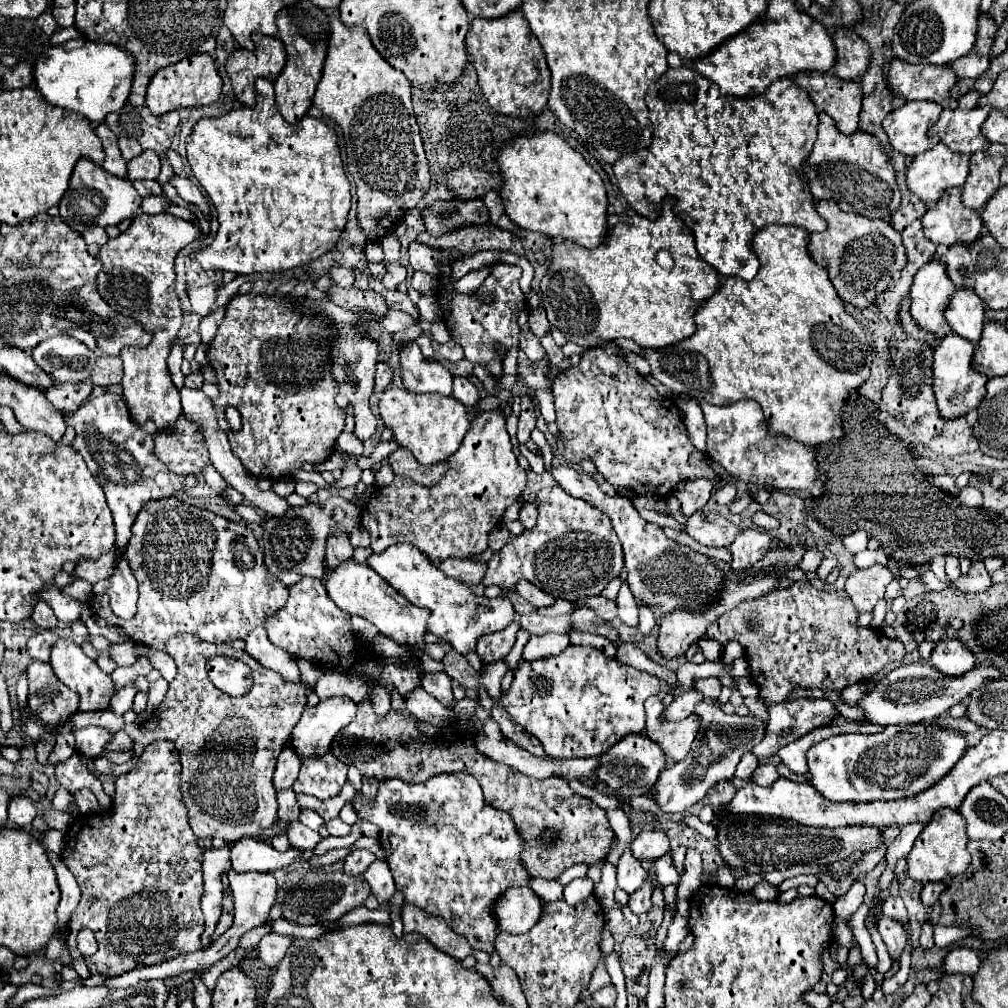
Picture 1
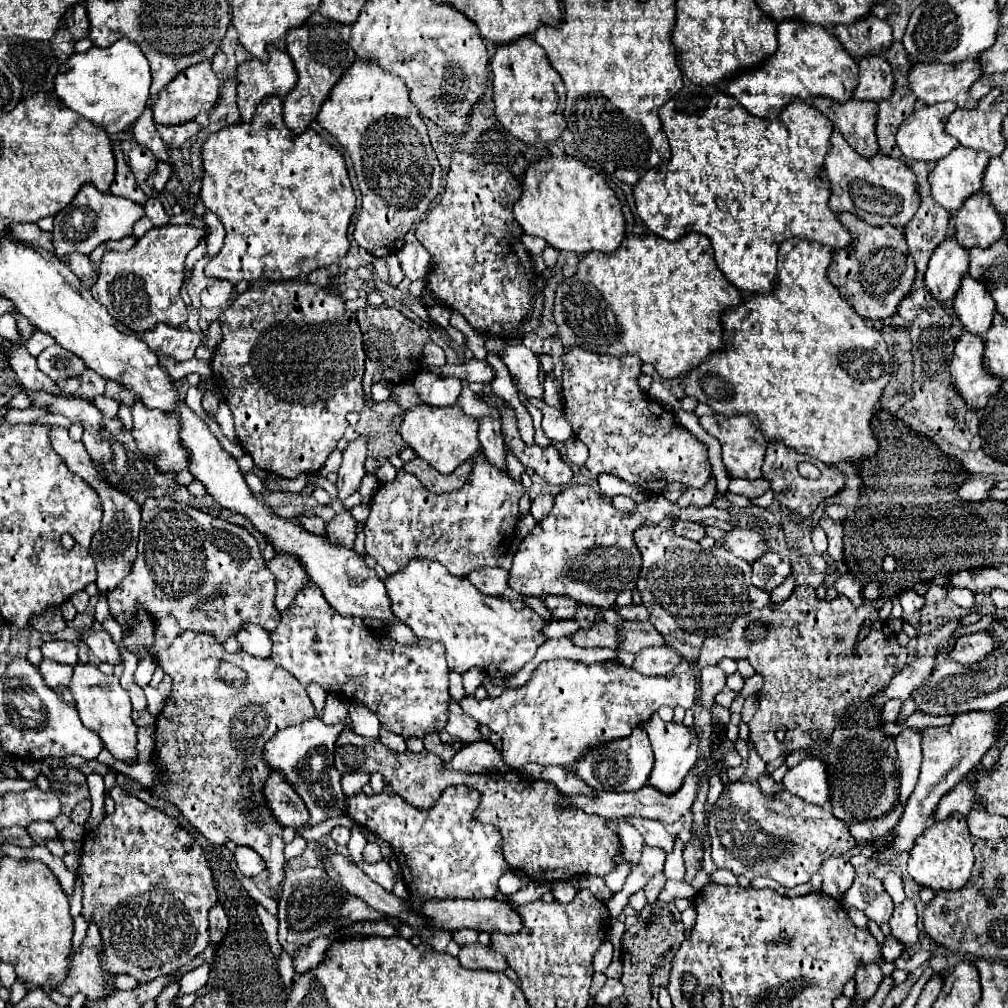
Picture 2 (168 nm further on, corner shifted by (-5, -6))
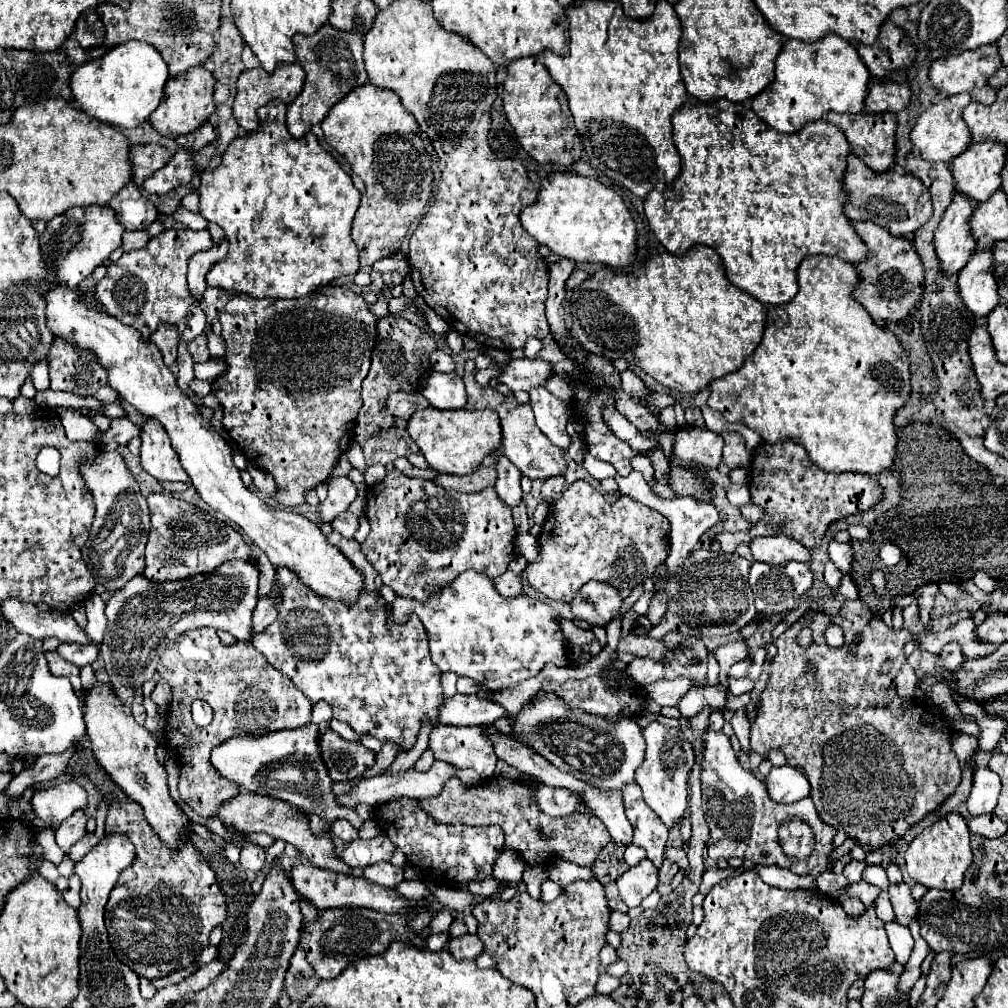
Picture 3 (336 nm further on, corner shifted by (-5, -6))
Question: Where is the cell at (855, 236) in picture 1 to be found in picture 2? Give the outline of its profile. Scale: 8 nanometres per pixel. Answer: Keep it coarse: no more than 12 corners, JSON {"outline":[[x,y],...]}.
{"outline":[[839,220],[853,234],[829,280],[859,316],[897,312],[915,262],[895,226]]}

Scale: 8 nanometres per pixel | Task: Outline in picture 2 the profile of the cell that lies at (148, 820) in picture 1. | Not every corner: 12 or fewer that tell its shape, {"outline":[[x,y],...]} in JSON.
{"outline":[[119,786],[85,836],[83,916],[139,982],[209,944],[197,840]]}

